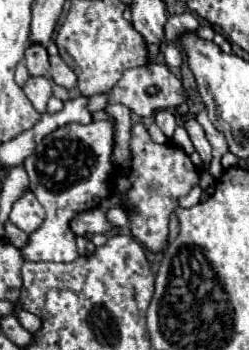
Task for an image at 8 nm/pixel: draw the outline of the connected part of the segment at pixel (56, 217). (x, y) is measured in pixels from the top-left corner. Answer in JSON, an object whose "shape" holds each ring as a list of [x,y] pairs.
{"shape":[[[91,121],[89,125],[69,123],[49,133],[37,145],[33,155],[25,159],[23,167],[31,181],[29,189],[47,211],[43,225],[29,235],[29,243],[21,249],[25,261],[69,263],[79,257],[75,233],[71,231],[69,221],[81,211],[99,207],[99,203],[109,197],[109,177],[113,173],[113,133],[115,127],[109,121]]]}

